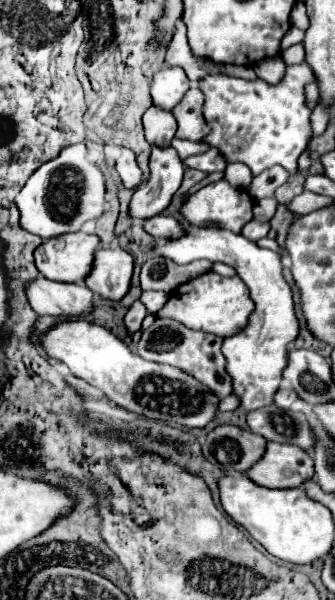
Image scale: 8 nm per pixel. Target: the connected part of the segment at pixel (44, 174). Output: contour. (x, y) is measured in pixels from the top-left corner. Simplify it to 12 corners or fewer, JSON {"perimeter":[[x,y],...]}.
{"perimeter":[[66,148],[16,196],[42,238],[78,232],[104,212],[104,180]]}

